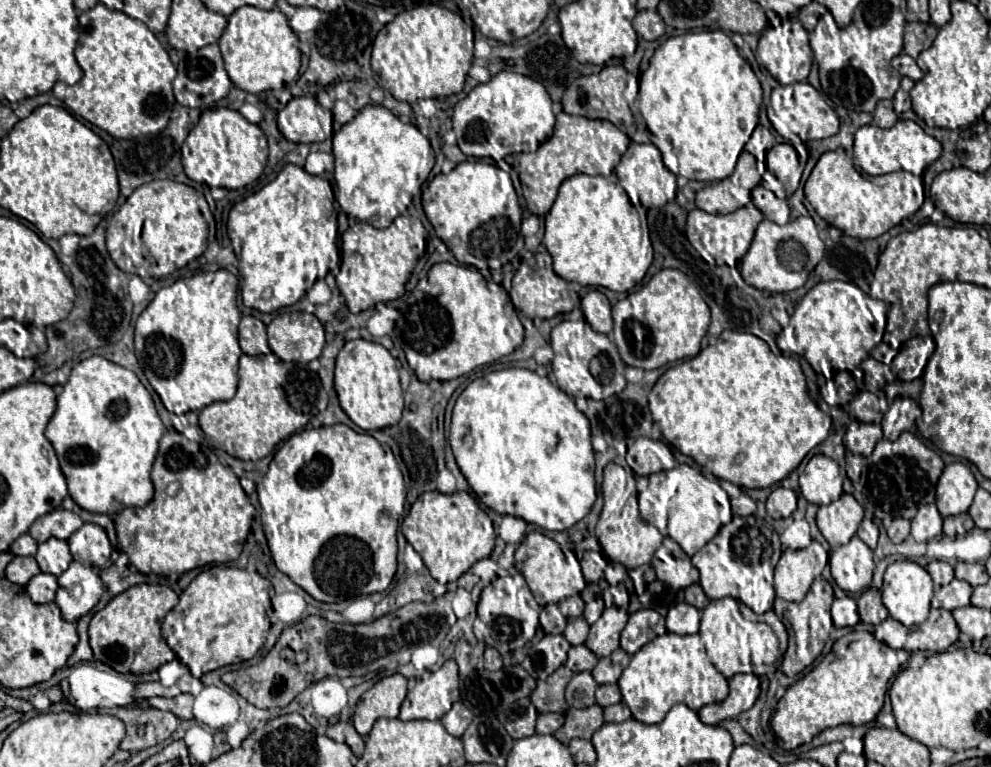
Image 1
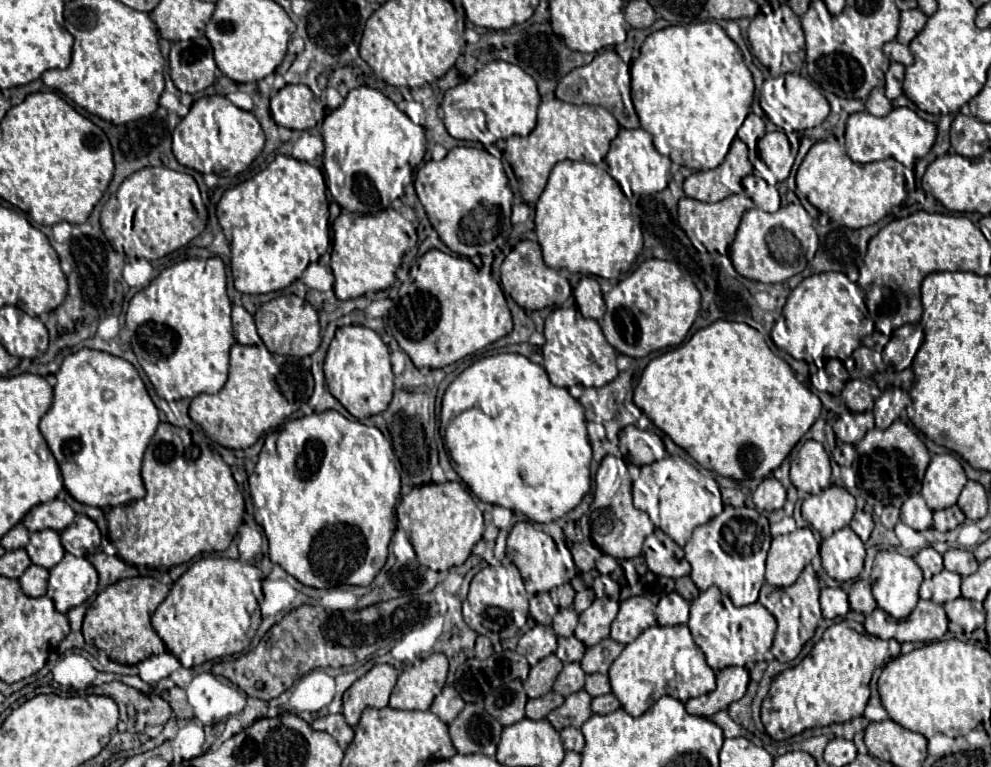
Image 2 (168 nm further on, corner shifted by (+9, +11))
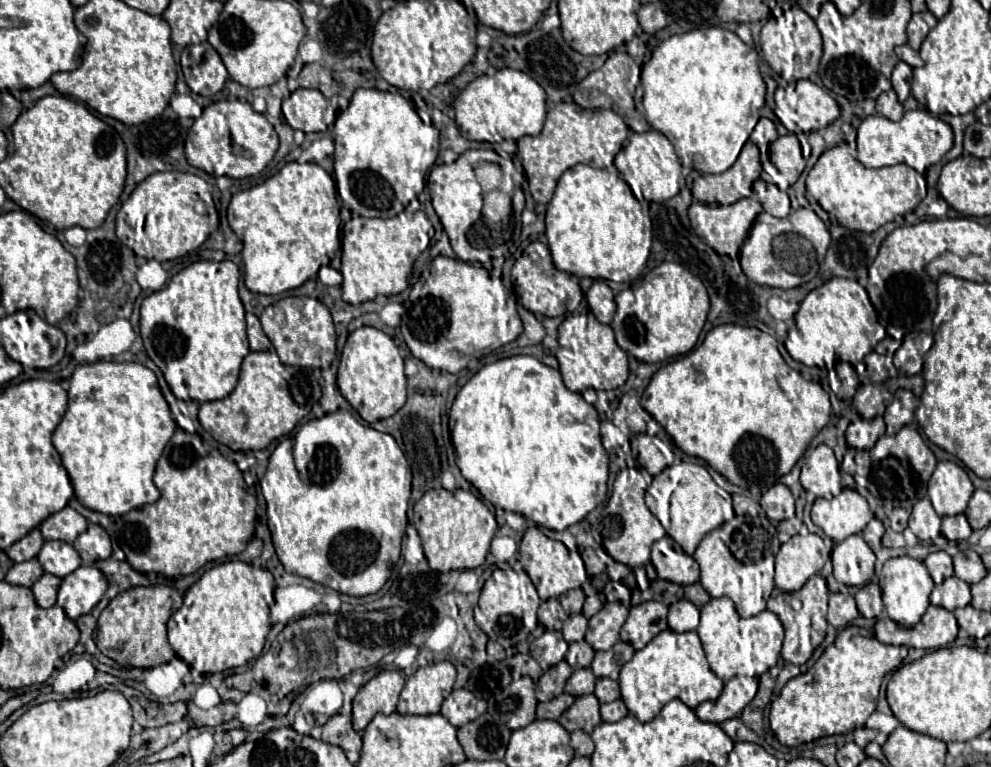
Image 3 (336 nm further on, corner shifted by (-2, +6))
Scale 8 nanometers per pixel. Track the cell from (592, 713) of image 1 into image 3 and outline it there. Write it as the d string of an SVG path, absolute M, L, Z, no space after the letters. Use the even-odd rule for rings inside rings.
M594 695L578 697L574 701L574 705L570 709L566 709L566 713L562 713L558 723L562 727L566 727L570 733L576 731L576 729L592 733L592 729L602 721L598 707L600 707L600 703L598 703L598 699Z

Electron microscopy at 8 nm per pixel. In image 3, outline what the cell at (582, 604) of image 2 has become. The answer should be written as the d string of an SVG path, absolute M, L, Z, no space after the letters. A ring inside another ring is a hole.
M598 593L598 595L592 595L592 597L588 597L586 599L586 603L584 603L584 609L582 609L582 613L590 619L592 615L596 615L600 609L602 609L602 605L604 605L604 595L602 593Z

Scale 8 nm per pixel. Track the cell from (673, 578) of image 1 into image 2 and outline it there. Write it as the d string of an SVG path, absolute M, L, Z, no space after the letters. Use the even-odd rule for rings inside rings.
M655 532L643 544L643 556L649 570L657 576L681 578L687 576L691 566L683 556L683 548L679 548L671 538L659 540Z

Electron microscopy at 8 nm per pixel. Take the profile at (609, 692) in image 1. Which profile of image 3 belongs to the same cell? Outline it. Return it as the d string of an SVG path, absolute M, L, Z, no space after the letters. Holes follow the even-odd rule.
M604 677L604 679L598 679L596 681L596 691L594 695L598 697L600 703L608 703L608 701L616 701L620 697L620 687L616 681Z

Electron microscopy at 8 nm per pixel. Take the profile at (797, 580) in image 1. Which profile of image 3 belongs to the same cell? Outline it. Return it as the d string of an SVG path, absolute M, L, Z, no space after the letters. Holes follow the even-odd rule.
M810 533L806 537L794 535L786 541L776 555L776 575L774 583L782 591L798 591L802 585L824 567L822 551L824 543L818 535Z

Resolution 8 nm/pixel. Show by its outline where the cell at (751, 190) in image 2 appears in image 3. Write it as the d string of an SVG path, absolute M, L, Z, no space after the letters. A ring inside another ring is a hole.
M758 179L753 184L753 190L758 197L758 201L762 203L764 211L774 215L774 217L786 217L790 213L790 199L788 193L780 191L776 185L770 185L762 179Z

